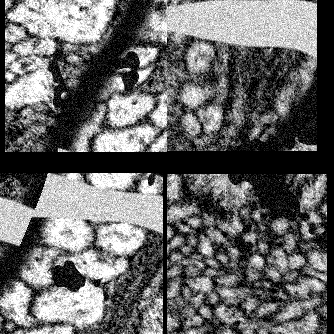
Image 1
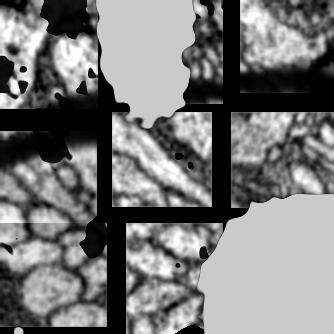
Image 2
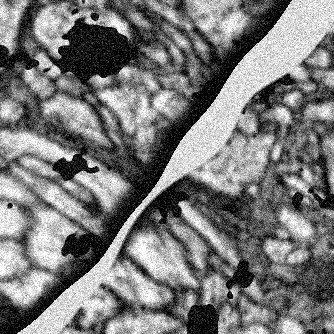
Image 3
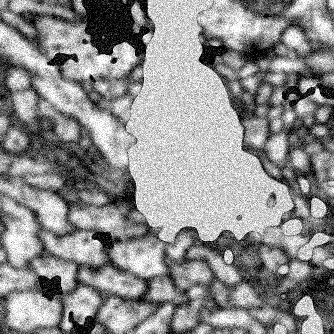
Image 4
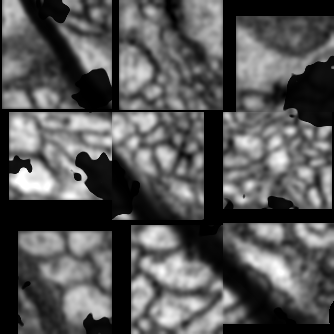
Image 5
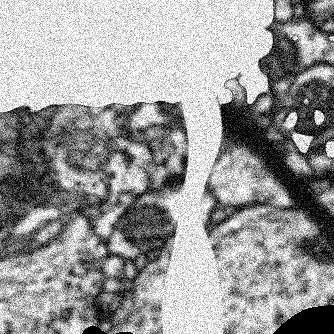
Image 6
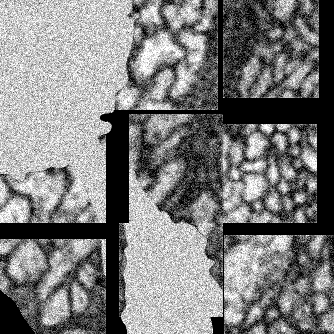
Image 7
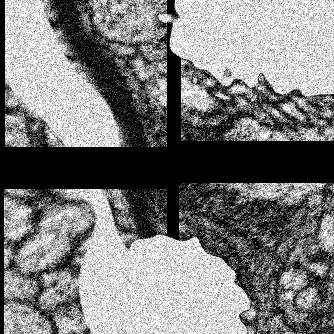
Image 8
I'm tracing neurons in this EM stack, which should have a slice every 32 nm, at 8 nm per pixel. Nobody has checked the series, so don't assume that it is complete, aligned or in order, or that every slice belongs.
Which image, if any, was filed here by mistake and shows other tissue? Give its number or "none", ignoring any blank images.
6

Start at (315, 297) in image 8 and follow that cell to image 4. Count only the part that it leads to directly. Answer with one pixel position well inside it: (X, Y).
(298, 270)

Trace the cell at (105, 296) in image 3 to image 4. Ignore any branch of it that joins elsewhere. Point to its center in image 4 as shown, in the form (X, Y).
(81, 307)

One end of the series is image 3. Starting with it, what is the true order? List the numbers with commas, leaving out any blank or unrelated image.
3, 2, 8, 1, 7, 5, 4

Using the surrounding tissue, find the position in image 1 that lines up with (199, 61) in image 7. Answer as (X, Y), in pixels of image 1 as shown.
(290, 77)

